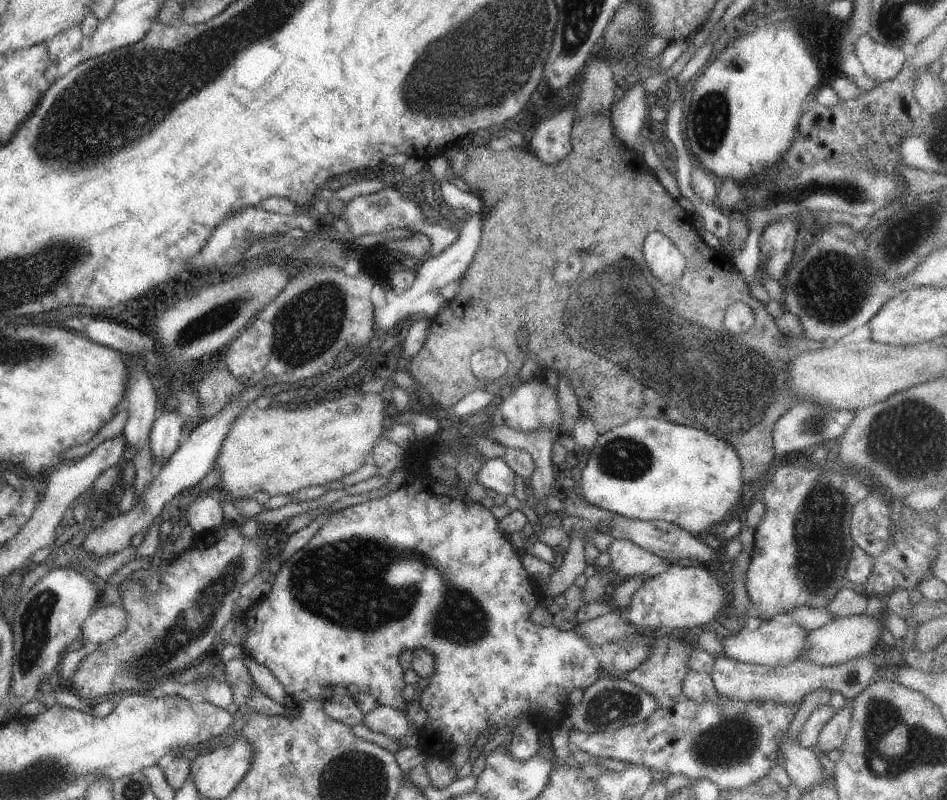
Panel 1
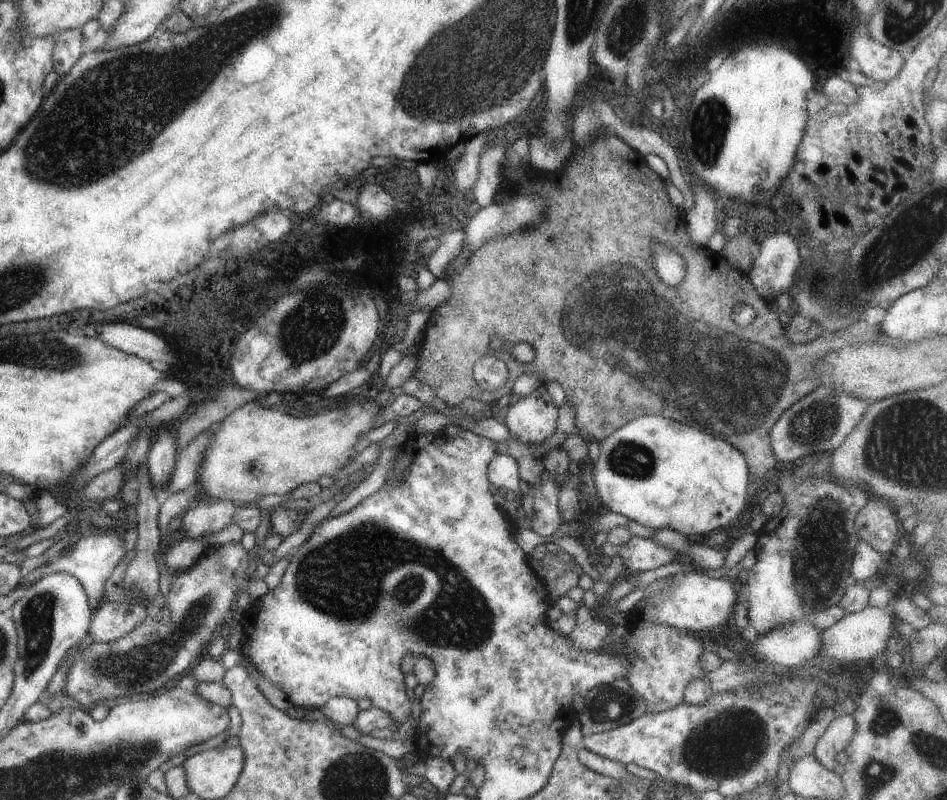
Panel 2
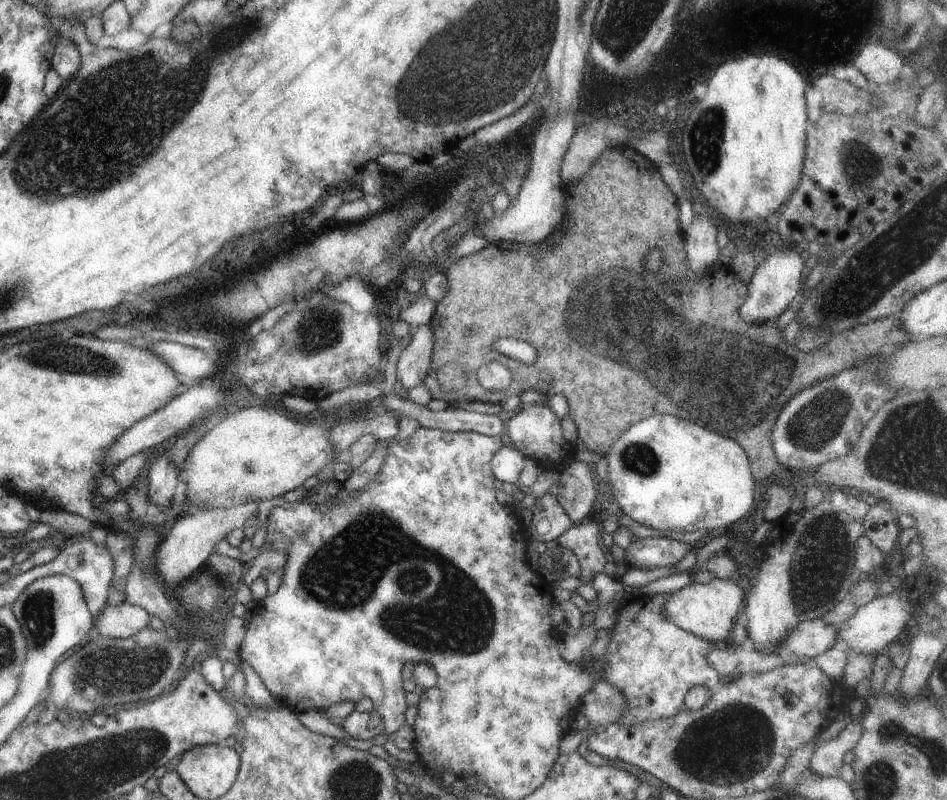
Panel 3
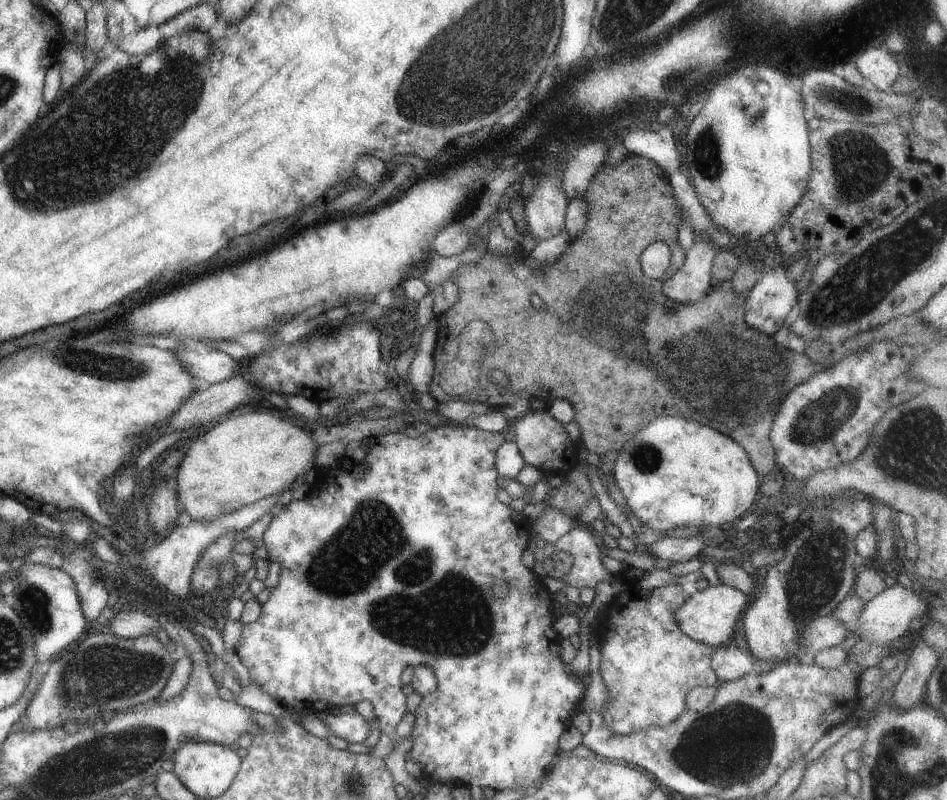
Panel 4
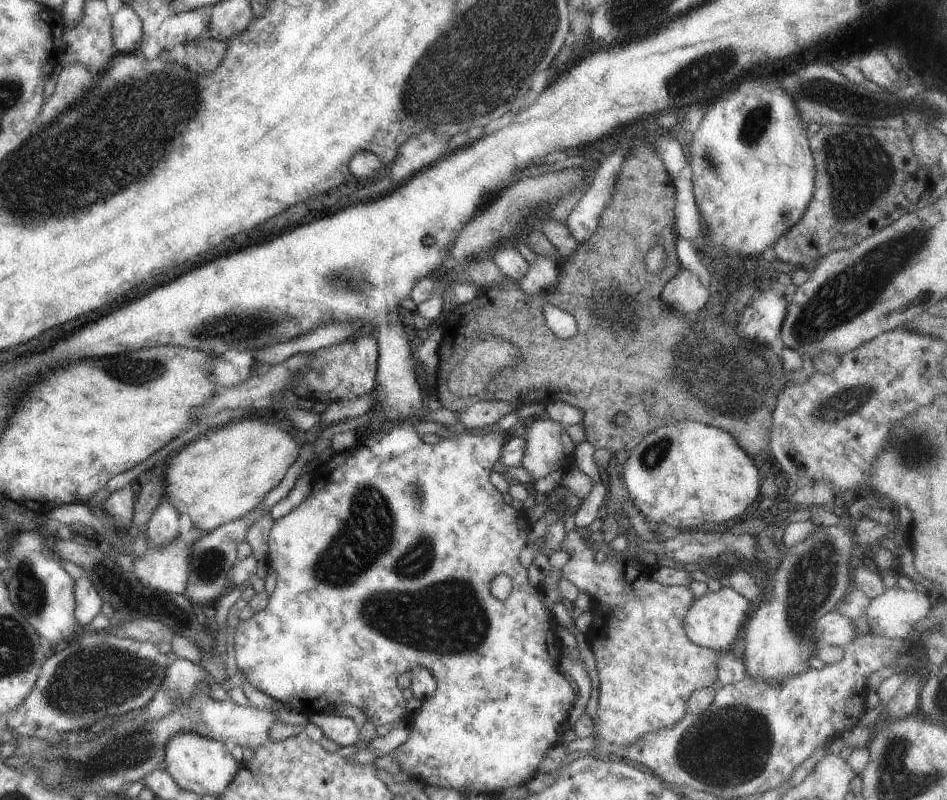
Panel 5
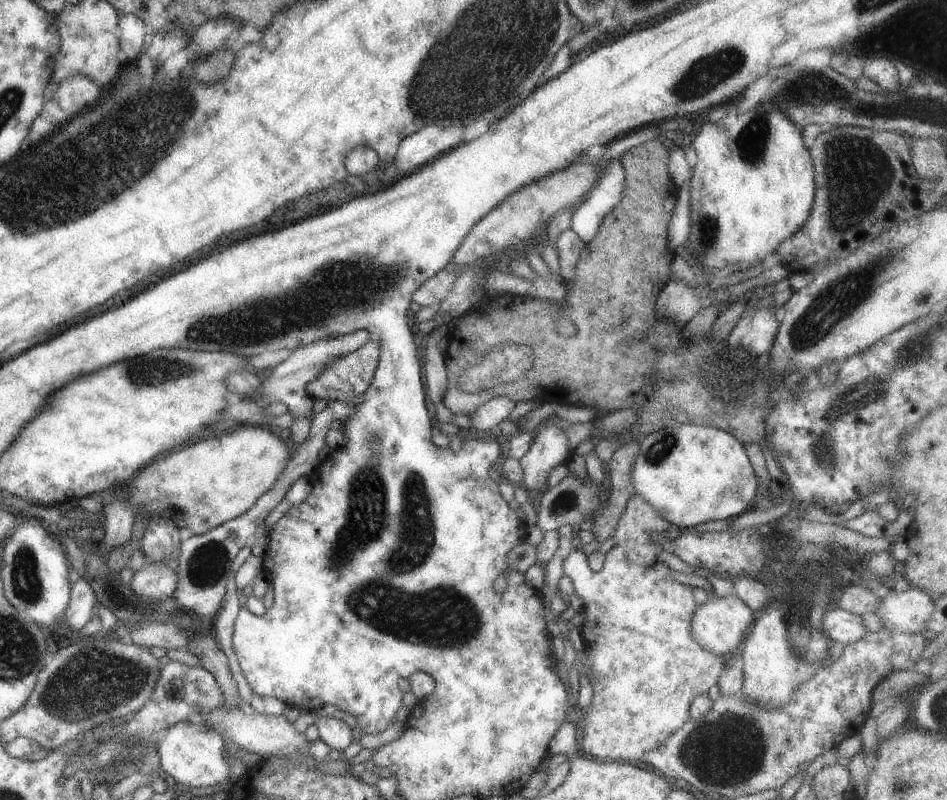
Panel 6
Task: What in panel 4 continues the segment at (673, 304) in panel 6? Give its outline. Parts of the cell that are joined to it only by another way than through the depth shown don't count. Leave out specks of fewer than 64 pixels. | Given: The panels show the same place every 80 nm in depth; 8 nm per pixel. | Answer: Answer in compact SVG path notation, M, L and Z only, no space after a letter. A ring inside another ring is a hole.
M695 234L693 244L685 251L684 263L662 282L662 293L678 303L696 303L708 294L709 269L718 249Z

